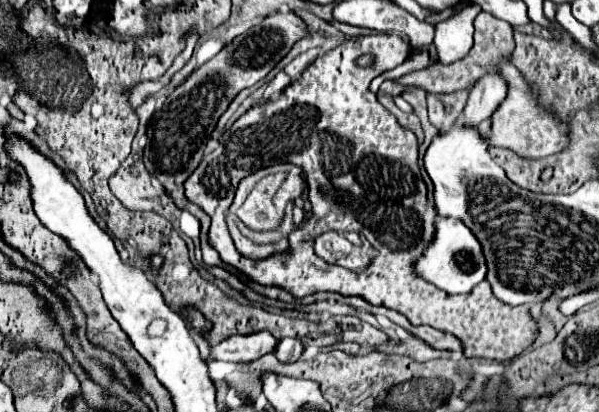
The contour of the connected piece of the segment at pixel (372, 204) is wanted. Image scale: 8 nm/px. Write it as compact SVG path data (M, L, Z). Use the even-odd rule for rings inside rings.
M390 33L382 37L356 35L330 49L292 81L278 99L254 105L232 123L220 139L220 145L206 155L186 179L186 199L210 215L210 243L222 261L248 279L266 287L280 287L296 299L318 291L358 295L372 305L396 309L406 315L412 325L430 325L456 335L464 345L466 357L508 361L536 339L536 323L524 305L512 307L498 301L486 281L466 295L448 295L416 277L410 269L414 257L418 257L434 237L436 211L428 207L426 185L420 175L420 143L414 131L402 127L368 89L374 77L400 65L408 53L408 41ZM366 53L372 53L378 63L366 69L356 67L354 59ZM260 131L272 139L260 141L256 137ZM280 161L298 165L306 173L308 191L312 193L312 225L304 225L300 231L288 235L292 251L300 249L300 253L274 255L264 261L244 259L230 239L224 221L226 211L232 205L240 179L262 167L278 165ZM332 229L356 231L370 243L378 243L378 255L376 261L370 263L370 273L322 273L326 263L322 263L312 249L302 253L302 239L306 235L314 239Z

